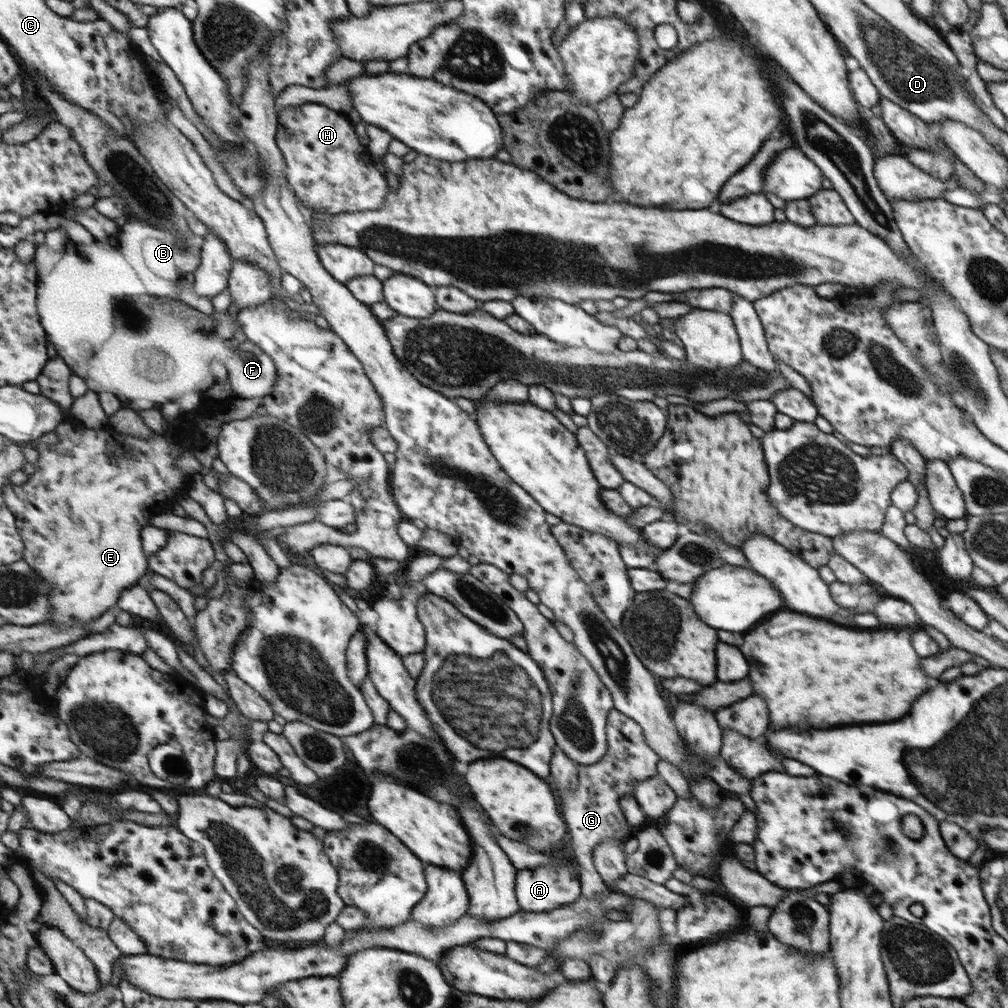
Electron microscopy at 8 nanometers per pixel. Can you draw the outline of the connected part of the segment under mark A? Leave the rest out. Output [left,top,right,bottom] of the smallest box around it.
[516,861,581,912]

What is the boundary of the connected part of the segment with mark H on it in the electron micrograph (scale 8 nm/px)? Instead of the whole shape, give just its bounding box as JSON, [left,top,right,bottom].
[278,103,388,215]

